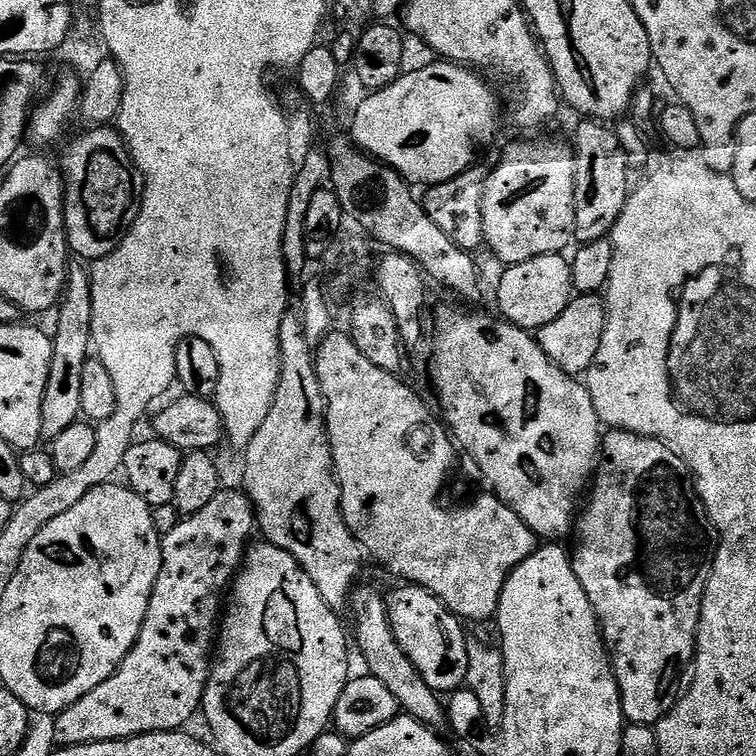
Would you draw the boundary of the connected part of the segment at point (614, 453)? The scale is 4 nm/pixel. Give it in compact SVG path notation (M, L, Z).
M619 430L609 431L602 440L602 455L598 460L594 479L591 481L590 491L586 496L586 503L574 524L575 540L576 549L571 549L570 552L572 569L578 582L582 582L582 586L590 598L590 606L596 611L596 620L600 623L600 635L604 638L604 646L608 649L608 658L612 661L612 672L616 675L616 681L620 687L620 701L622 702L624 719L628 724L654 726L680 699L686 673L693 667L696 659L696 631L700 621L700 607L704 591L708 585L708 576L712 572L712 557L714 555L713 526L708 520L704 503L696 494L695 481L691 472L683 458L677 454L676 449L663 444L660 440L651 440L649 436L639 436L633 432Z

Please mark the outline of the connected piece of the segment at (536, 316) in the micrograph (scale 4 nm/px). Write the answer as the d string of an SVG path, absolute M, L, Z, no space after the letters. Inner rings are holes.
M564 254L530 258L530 262L510 264L503 269L496 288L499 315L508 323L525 330L539 330L546 322L554 322L562 310L574 299L572 265Z

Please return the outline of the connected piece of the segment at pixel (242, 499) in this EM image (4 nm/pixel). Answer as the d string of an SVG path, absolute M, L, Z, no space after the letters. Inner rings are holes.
M222 490L214 494L213 500L203 510L198 510L198 514L183 517L174 530L166 533L162 540L162 570L154 582L150 606L134 646L116 672L106 678L106 682L94 686L94 690L78 698L78 702L70 705L65 712L55 713L57 745L129 740L131 736L175 732L188 726L184 724L191 722L192 715L201 711L204 702L210 661L214 656L214 637L222 616L222 597L229 591L238 569L243 565L252 531L255 533L257 528L256 513L243 491Z

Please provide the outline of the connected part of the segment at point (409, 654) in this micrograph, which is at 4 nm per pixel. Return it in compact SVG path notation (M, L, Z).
M404 582L396 587L400 588L394 589L392 593L390 591L387 593L386 610L390 618L390 626L394 630L394 638L398 638L398 646L402 646L406 658L410 658L410 662L414 662L414 670L418 670L418 674L422 674L426 686L430 686L437 694L452 692L455 688L463 689L468 669L469 637L464 636L465 625L460 617L453 614L439 598L430 594L430 590L426 590L422 586Z

